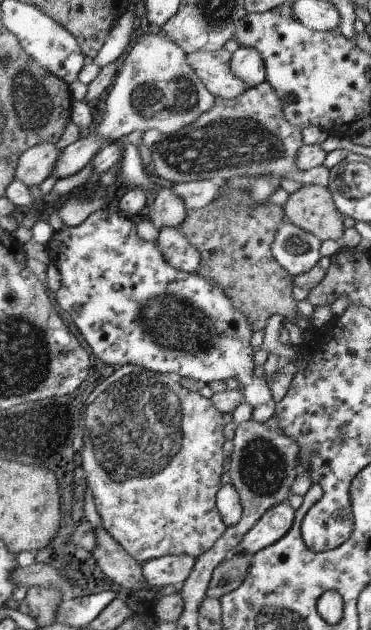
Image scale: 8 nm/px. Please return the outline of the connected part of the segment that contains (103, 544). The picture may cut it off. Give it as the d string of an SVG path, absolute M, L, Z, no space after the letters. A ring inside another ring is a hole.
M104 527L94 528L94 533L97 543L92 554L99 569L112 582L120 584L120 587L135 589L146 583L142 564L129 555Z

